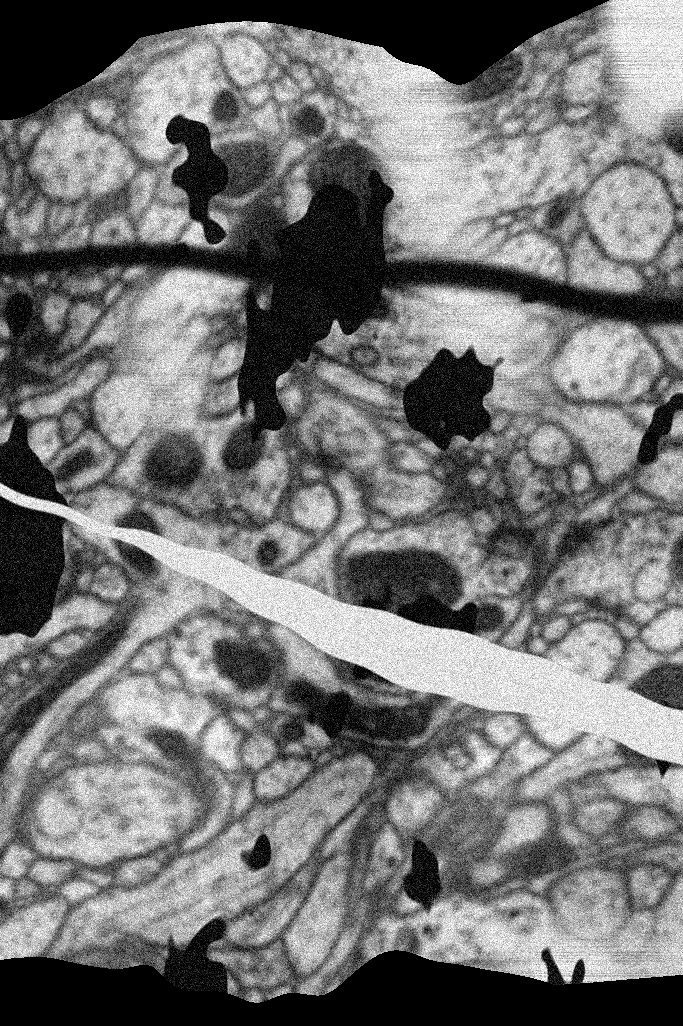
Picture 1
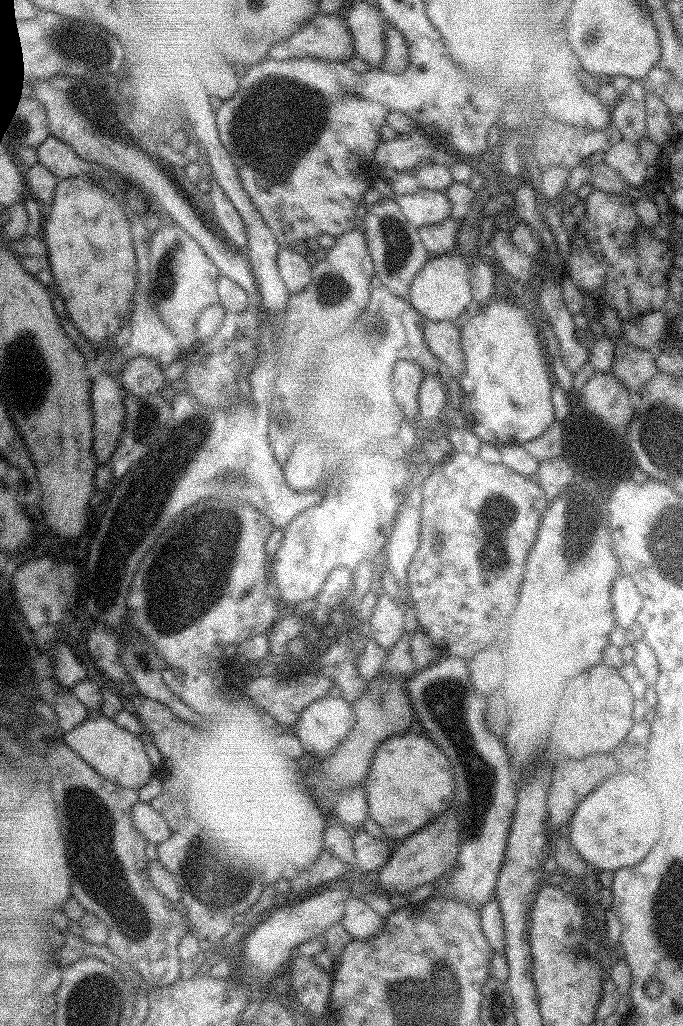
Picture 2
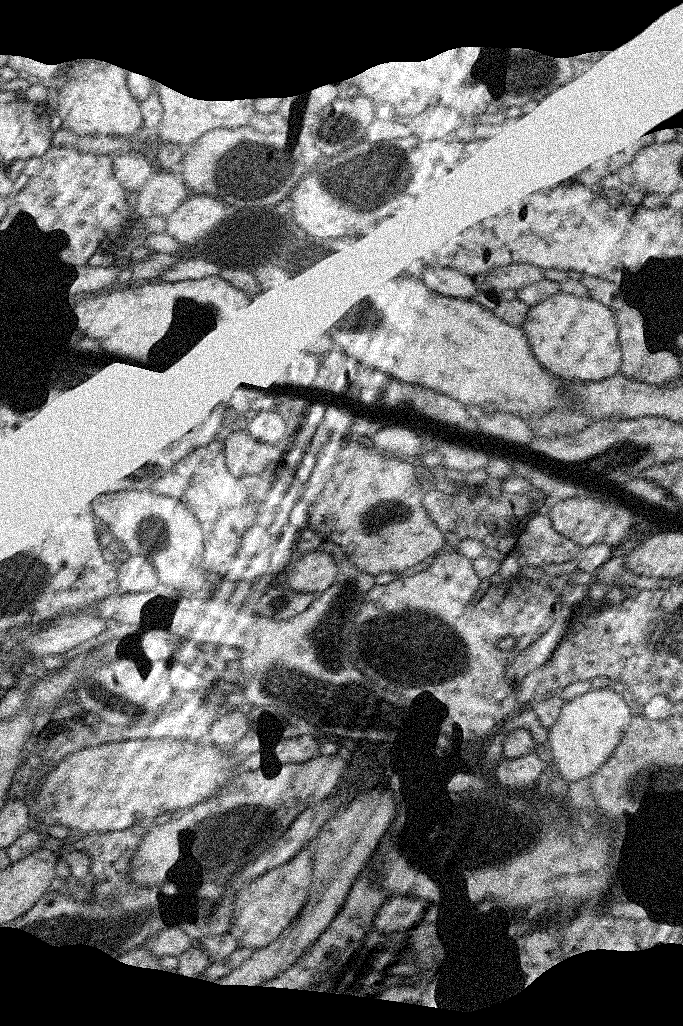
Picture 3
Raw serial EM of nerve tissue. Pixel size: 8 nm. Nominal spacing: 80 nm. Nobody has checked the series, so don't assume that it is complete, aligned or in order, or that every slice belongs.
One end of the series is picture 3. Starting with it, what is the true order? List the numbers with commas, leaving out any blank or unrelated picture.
3, 2, 1

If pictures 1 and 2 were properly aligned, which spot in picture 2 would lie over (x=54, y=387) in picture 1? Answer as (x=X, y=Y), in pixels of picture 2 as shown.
(x=474, y=229)

